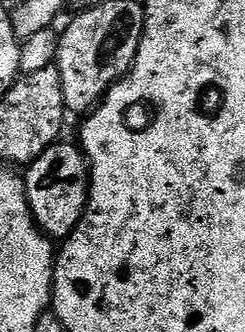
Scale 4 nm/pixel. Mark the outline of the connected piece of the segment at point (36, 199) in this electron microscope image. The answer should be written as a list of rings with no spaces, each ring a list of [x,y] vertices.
[[[58,142],[43,150],[43,154],[39,154],[39,158],[35,158],[23,172],[33,221],[46,236],[57,242],[73,233],[89,201],[89,165],[85,153],[76,143],[65,143]]]

